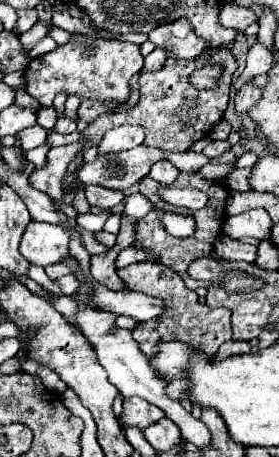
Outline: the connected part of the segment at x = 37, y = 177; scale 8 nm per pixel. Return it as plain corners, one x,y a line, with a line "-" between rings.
77,140
73,144
67,146
57,146
51,148
47,154
47,162
43,168
33,168
29,174
29,184
39,190
45,192
53,202
59,204
59,208
69,216
75,218
79,216
79,212
71,206
65,204
65,196
63,196
63,180
67,176
67,166
69,162
77,156
77,152
83,150
83,142

